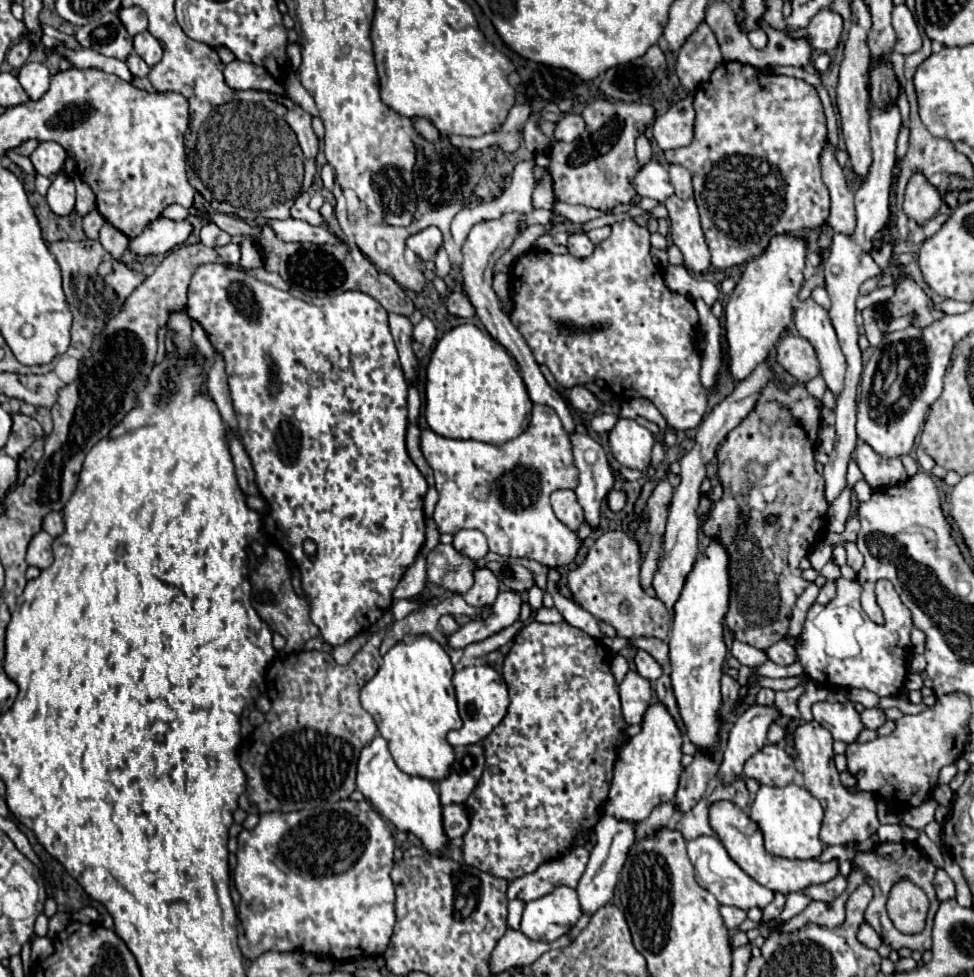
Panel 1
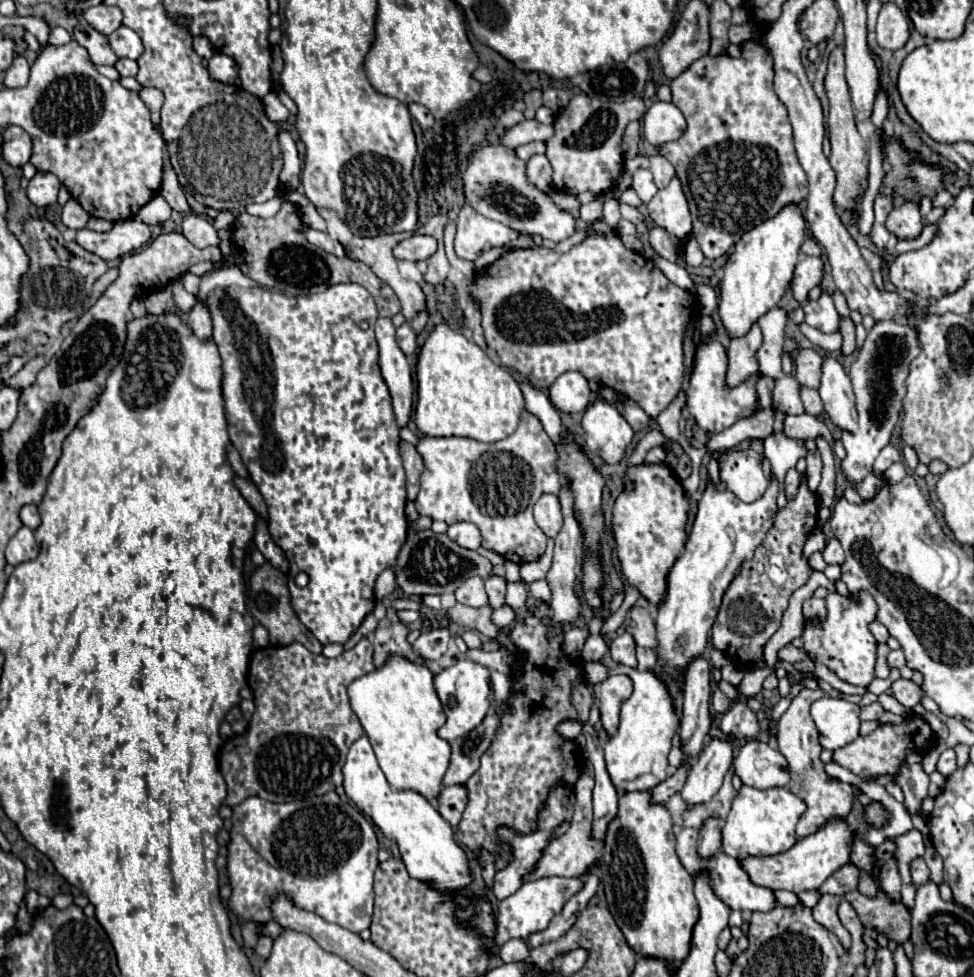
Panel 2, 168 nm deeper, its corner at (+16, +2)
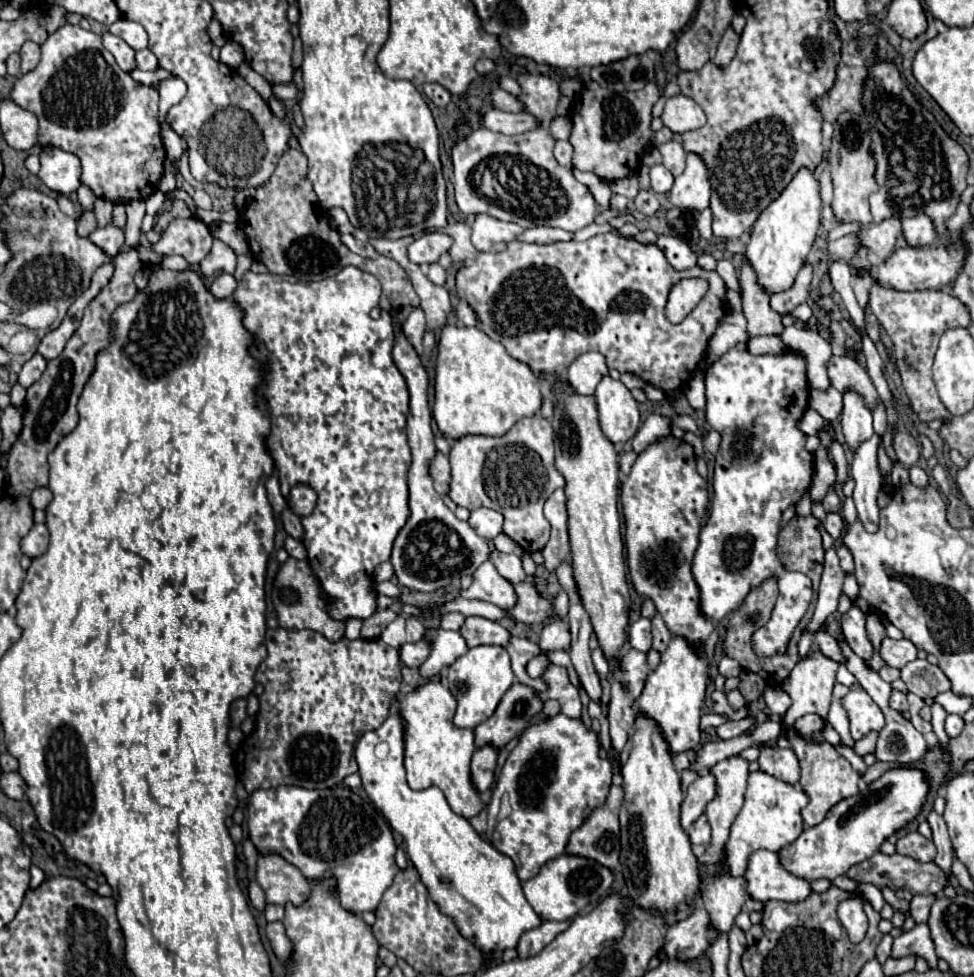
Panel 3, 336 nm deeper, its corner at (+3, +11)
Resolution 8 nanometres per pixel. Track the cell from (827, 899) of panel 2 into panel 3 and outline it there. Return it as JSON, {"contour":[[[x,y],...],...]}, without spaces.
{"contour":[[[857,897],[841,901],[837,907],[837,915],[851,943],[859,943],[863,939],[863,901]]]}

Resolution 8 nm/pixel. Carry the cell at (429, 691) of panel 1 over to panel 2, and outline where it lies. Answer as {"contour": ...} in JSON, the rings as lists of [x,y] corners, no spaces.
{"contour":[[[388,656],[380,668],[356,678],[348,686],[350,706],[370,738],[390,786],[394,790],[416,790],[428,800],[440,794],[442,776],[450,764],[450,744],[436,734],[446,722],[446,714],[442,712],[432,678],[434,674],[424,662]]]}

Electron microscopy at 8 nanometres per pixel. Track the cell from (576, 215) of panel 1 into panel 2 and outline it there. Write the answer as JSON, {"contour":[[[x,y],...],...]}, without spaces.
{"contour":[[[594,200],[594,202],[588,202],[588,204],[580,204],[578,212],[580,212],[580,216],[586,224],[590,224],[594,220],[600,220],[602,218],[602,202]]]}

